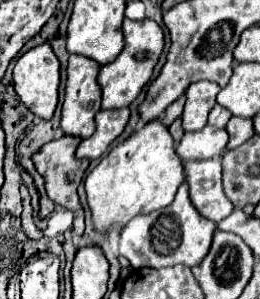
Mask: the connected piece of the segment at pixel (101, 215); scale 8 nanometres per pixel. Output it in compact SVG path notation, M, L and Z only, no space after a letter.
M155 118L155 122L147 122L117 144L85 178L95 232L109 236L115 228L121 230L131 218L169 206L183 180L183 164L175 154L173 138L163 120Z

